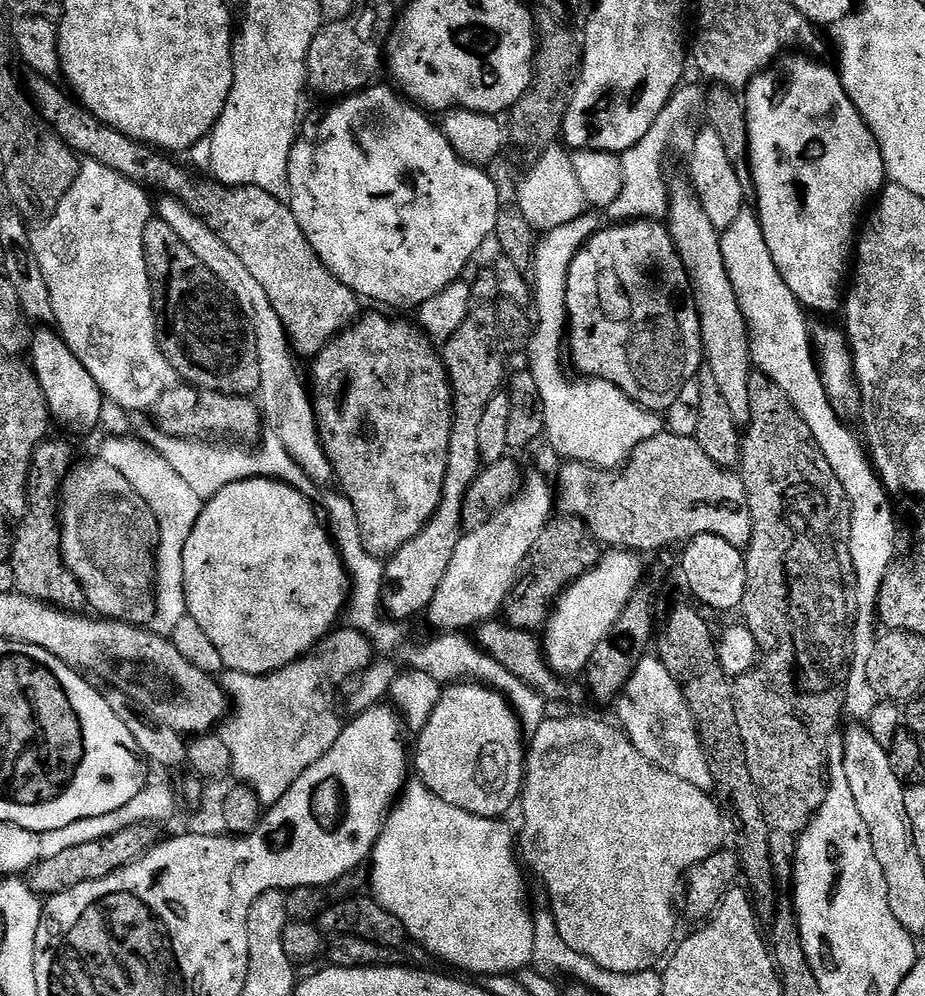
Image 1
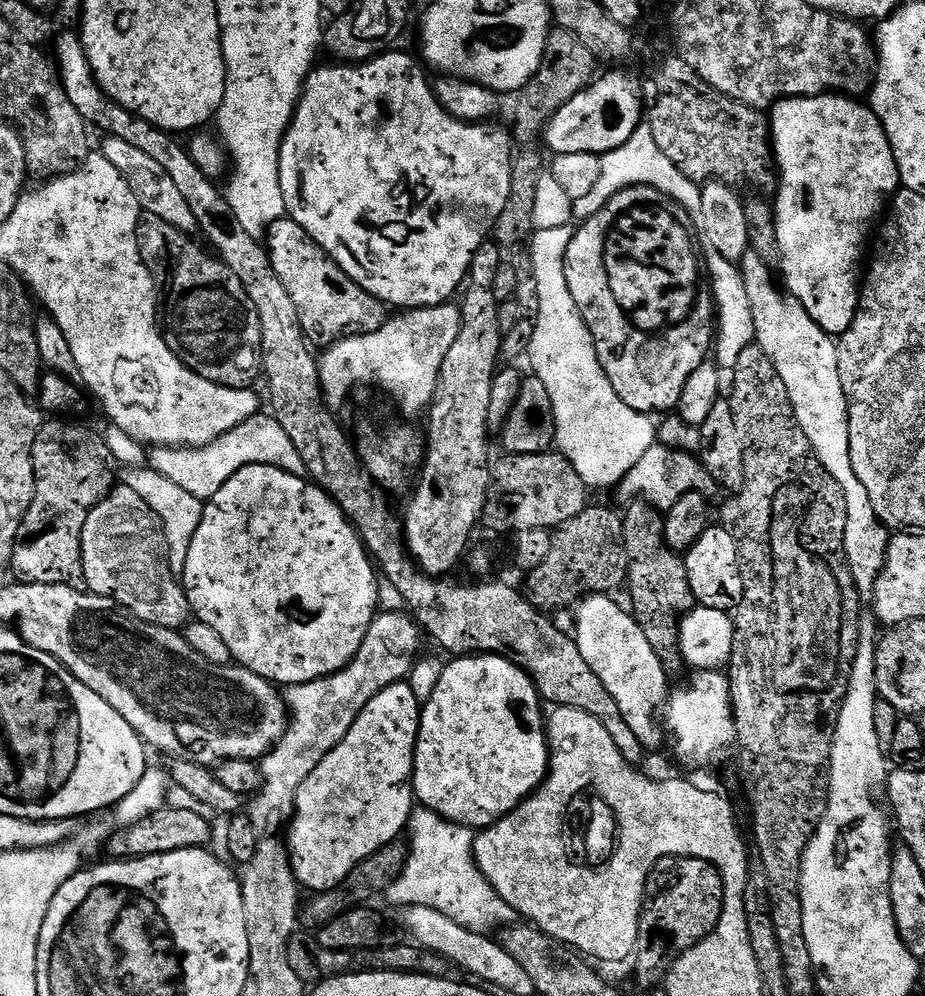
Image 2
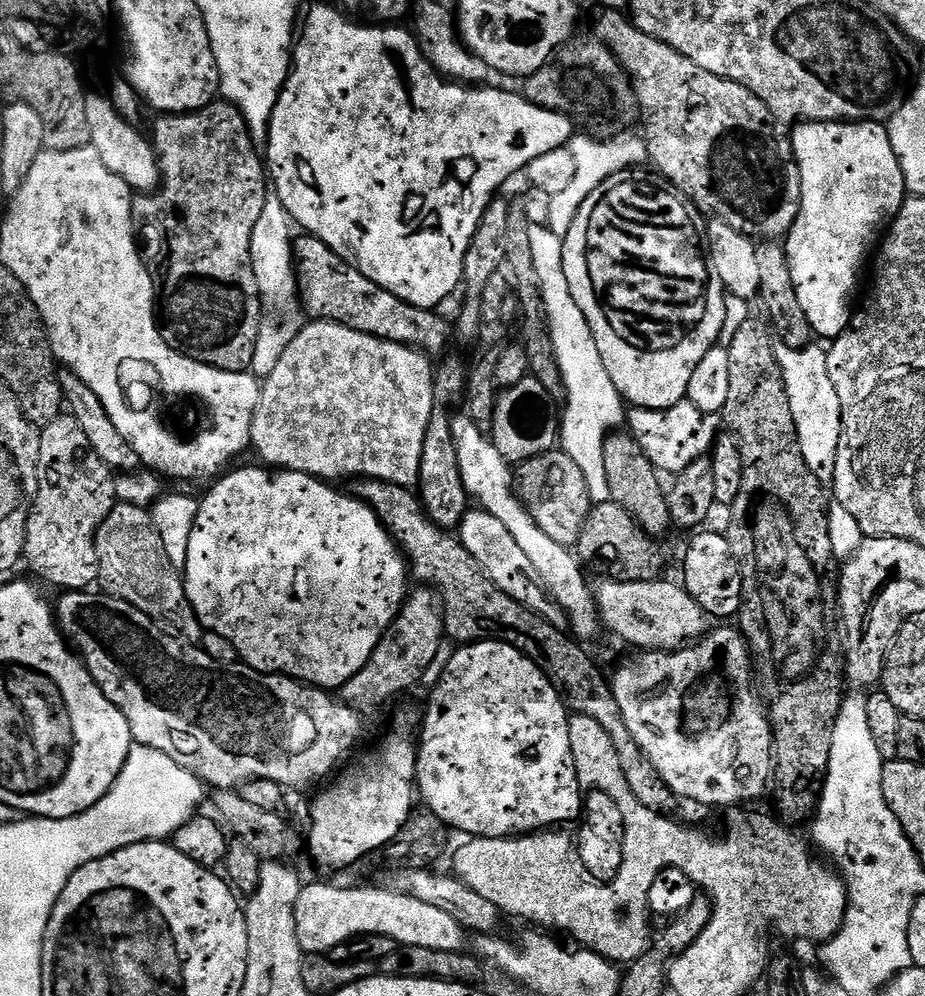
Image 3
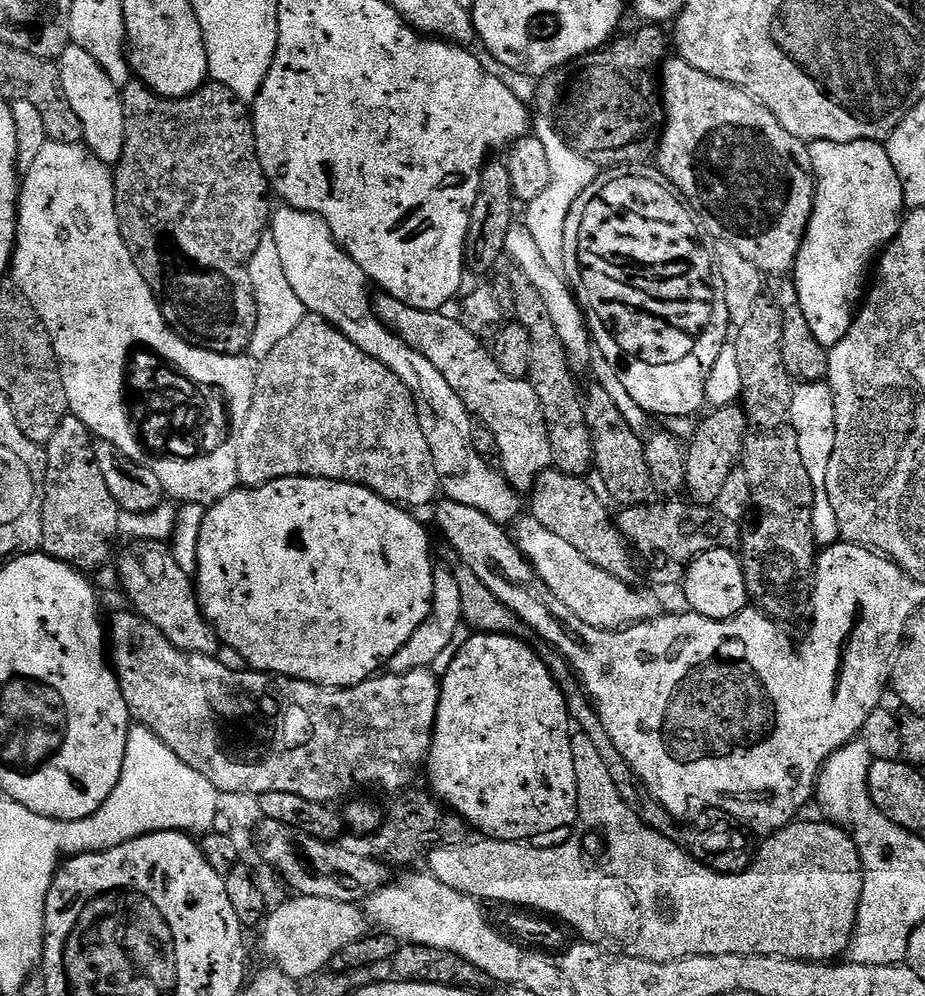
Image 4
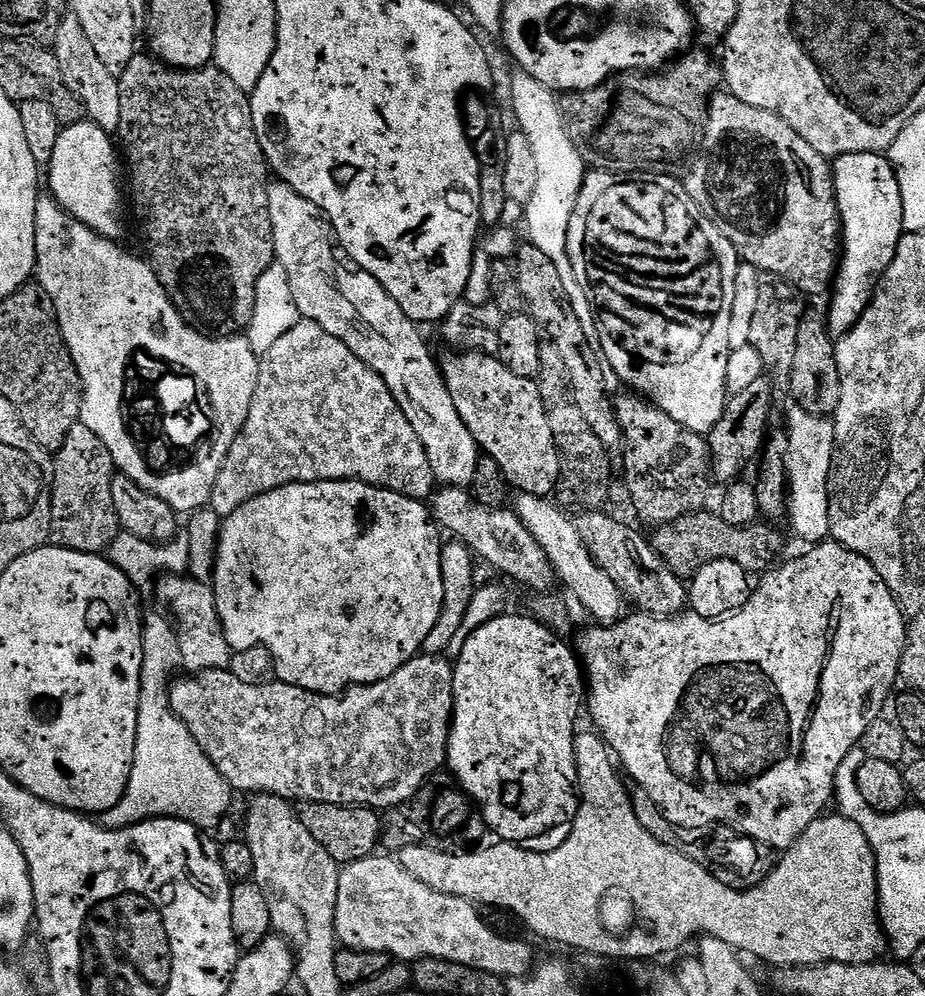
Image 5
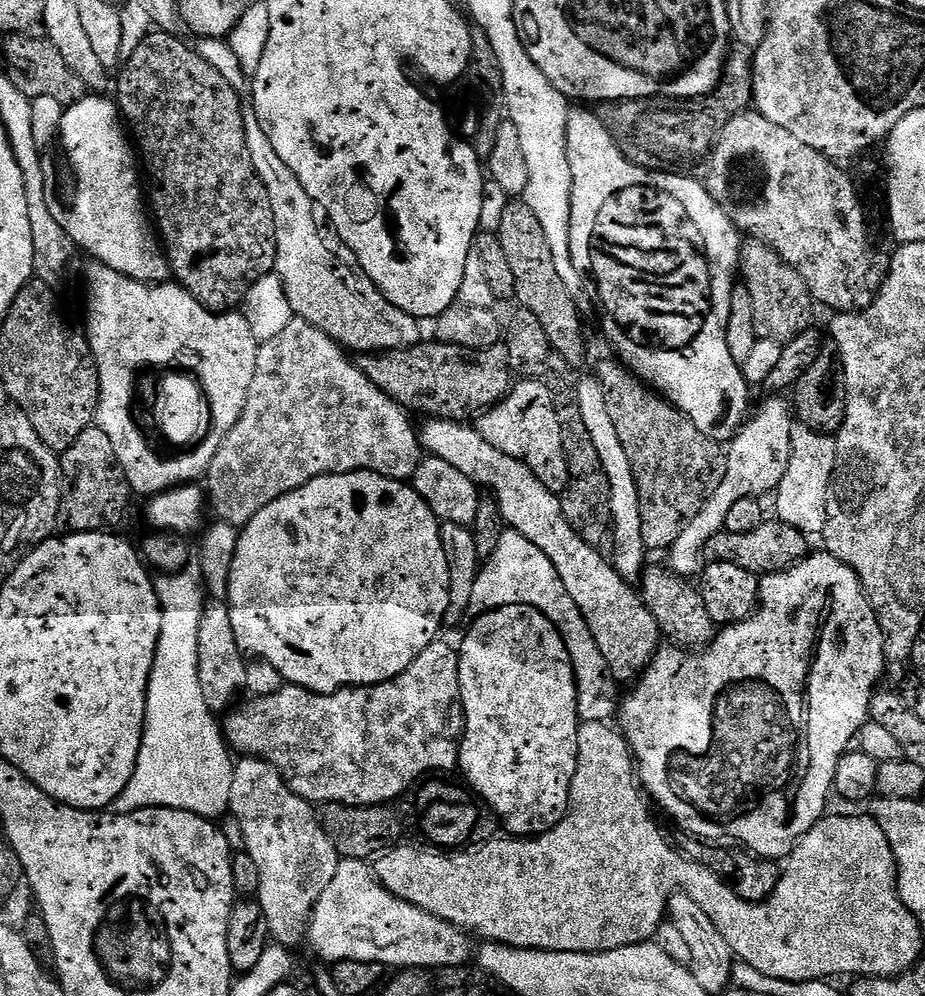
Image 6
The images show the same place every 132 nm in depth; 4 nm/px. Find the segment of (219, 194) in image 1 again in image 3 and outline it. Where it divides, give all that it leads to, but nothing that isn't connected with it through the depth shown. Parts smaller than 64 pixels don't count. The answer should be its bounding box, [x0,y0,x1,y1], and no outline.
[294,234,450,354]

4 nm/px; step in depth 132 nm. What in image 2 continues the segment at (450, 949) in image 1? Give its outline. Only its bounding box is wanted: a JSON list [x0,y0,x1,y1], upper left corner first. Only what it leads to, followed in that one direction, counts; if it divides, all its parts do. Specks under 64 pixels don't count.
[387,807,514,934]

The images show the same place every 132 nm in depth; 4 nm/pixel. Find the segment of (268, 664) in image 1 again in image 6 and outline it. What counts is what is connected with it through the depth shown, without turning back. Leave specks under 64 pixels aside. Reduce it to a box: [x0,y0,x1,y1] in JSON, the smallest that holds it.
[226,472,450,696]

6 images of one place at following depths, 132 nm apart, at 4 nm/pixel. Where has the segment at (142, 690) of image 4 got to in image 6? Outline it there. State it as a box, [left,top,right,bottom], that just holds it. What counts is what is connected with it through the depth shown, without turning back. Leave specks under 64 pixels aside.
[222,642,464,808]

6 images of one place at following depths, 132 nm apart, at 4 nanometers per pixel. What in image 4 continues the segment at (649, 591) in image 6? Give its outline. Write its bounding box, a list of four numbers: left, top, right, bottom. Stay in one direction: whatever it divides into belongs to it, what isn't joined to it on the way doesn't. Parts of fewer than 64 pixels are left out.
[530,470,637,581]

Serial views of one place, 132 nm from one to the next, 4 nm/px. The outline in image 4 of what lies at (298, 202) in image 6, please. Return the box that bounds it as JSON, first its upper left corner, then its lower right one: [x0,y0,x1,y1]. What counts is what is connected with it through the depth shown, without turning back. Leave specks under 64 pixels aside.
[270,206,521,525]

